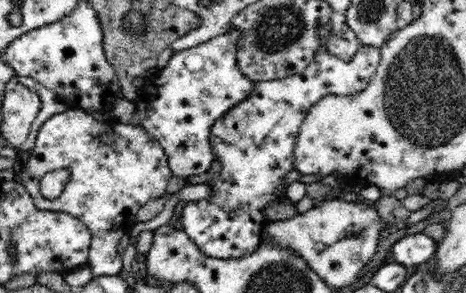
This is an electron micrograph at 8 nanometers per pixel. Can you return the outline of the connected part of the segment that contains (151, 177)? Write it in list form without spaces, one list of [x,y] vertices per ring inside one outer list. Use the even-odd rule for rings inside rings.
[[[68,108],[61,114],[51,116],[37,132],[35,147],[30,158],[24,156],[21,182],[33,197],[39,210],[62,212],[79,219],[89,229],[92,239],[88,252],[87,265],[93,276],[111,276],[119,274],[122,261],[117,246],[119,240],[131,232],[137,224],[137,210],[146,202],[167,194],[165,187],[172,176],[164,148],[140,125],[127,125],[118,121],[99,121],[89,112],[80,108]],[[70,168],[70,179],[62,193],[55,199],[47,199],[39,191],[39,181],[47,172]]]

